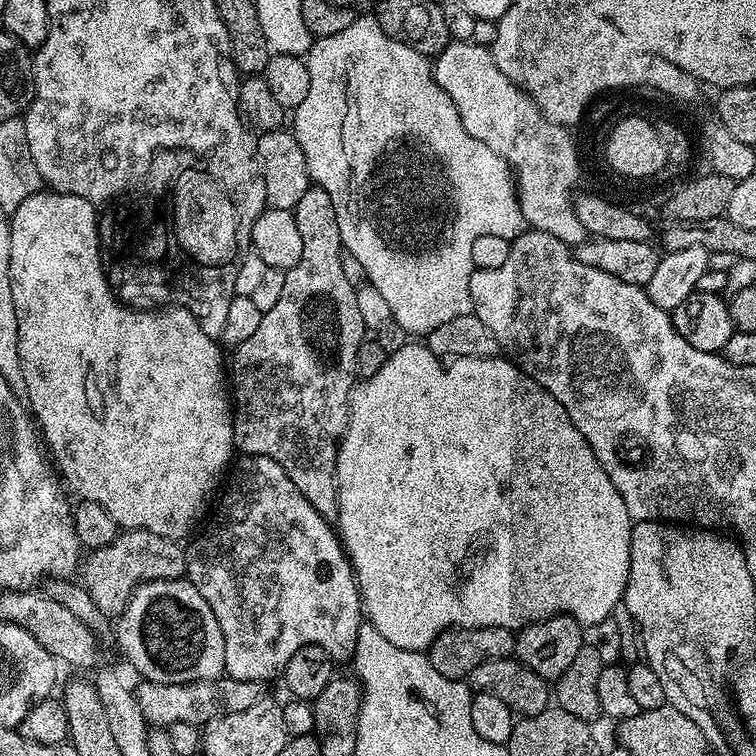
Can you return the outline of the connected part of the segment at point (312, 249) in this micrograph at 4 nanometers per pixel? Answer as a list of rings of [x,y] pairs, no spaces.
[[[310,186],[306,194],[302,194],[298,206],[294,209],[294,215],[298,222],[298,235],[302,238],[302,258],[294,267],[284,272],[284,285],[282,286],[282,298],[278,298],[274,310],[264,313],[262,322],[258,326],[258,331],[249,340],[235,345],[232,356],[232,368],[230,364],[230,396],[234,401],[234,411],[232,414],[232,443],[237,453],[245,456],[265,456],[274,458],[282,470],[298,486],[298,490],[318,514],[322,514],[325,520],[332,522],[338,516],[338,497],[336,495],[336,450],[340,447],[340,440],[344,437],[344,431],[348,428],[348,413],[350,411],[350,401],[352,389],[357,383],[358,361],[360,358],[360,344],[366,339],[366,327],[363,324],[362,316],[358,312],[356,297],[357,285],[348,277],[344,269],[345,253],[342,251],[340,243],[340,231],[338,230],[338,214],[334,214],[334,202],[330,202],[330,194],[326,190]]]

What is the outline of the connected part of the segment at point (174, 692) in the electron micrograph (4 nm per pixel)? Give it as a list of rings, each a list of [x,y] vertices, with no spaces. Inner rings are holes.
[[[227,674],[219,680],[203,680],[202,683],[162,684],[145,680],[139,683],[134,688],[136,702],[142,710],[145,723],[153,727],[167,728],[178,721],[204,726],[214,718],[238,714],[238,710],[247,710],[254,706],[254,702],[263,700],[266,696],[265,685],[261,681],[242,682]]]

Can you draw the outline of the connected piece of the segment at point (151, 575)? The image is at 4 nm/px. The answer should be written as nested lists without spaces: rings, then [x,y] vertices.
[[[141,528],[121,531],[110,546],[102,546],[83,557],[83,588],[89,592],[102,614],[119,618],[124,612],[122,606],[128,605],[136,589],[147,580],[178,580],[185,575],[186,552],[180,546],[177,541],[150,534]]]

